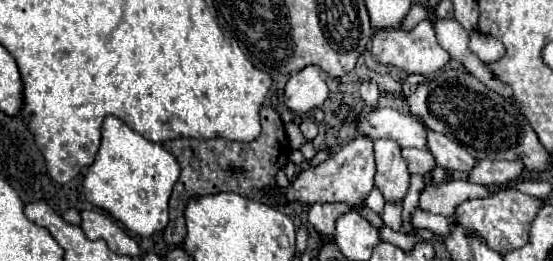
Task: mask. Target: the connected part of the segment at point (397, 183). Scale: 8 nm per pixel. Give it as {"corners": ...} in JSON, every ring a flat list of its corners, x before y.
{"corners":[[375,140,375,186,387,202,401,202,409,188,409,170,395,140]]}

